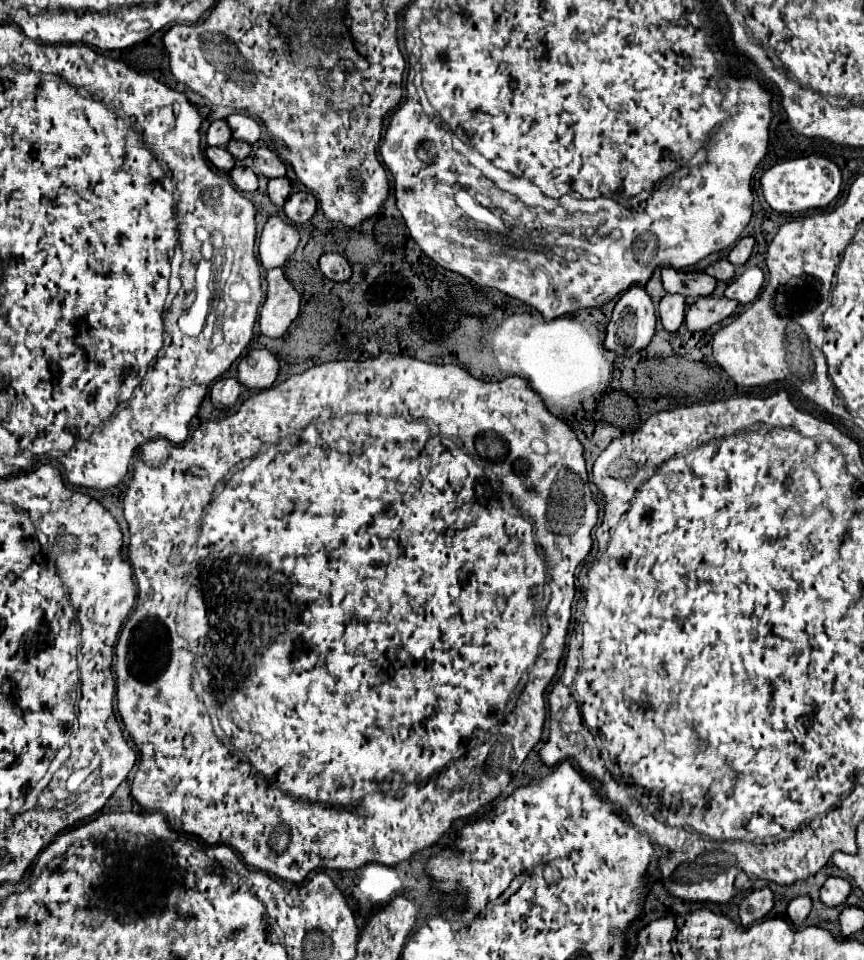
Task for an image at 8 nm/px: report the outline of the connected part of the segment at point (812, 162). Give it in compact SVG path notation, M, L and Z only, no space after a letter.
M810 154L804 158L786 160L782 164L772 166L762 176L762 190L764 190L766 202L776 212L784 212L784 214L806 212L806 210L828 206L838 196L840 184L842 184L840 168L822 154Z

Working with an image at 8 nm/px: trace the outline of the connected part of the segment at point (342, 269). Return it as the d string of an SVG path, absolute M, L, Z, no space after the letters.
M322 254L320 258L320 270L324 272L324 276L328 280L334 282L346 282L352 276L352 268L348 264L348 260L340 254Z

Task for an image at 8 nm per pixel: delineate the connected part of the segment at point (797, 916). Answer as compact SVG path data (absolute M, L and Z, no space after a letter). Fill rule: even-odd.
M798 896L798 898L794 898L794 900L788 904L786 914L788 914L788 918L790 918L790 922L792 922L794 926L800 926L800 924L804 922L804 918L810 914L810 910L812 910L810 898L808 898L808 896Z

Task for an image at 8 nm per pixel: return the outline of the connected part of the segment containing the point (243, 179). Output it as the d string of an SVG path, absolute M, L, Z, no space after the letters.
M236 166L232 172L230 172L230 178L234 182L234 186L242 192L254 192L258 188L258 178L256 174L250 170L250 168L244 168L244 166Z

